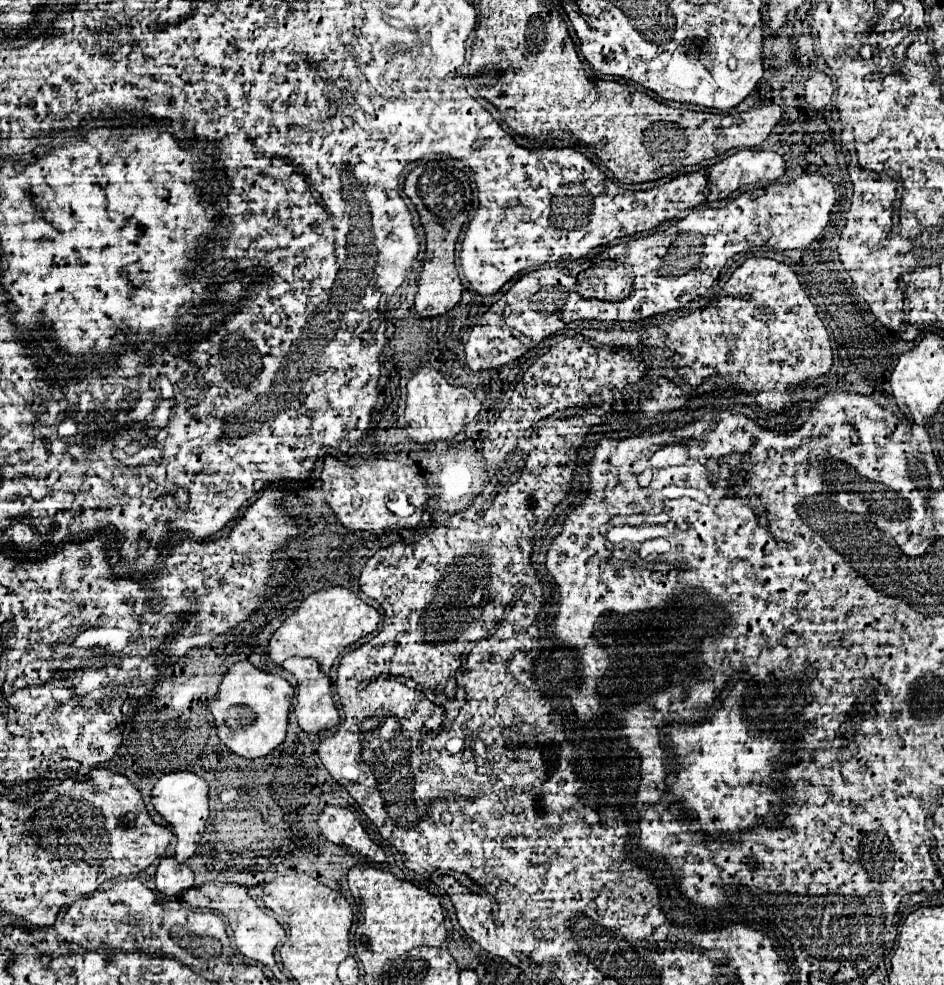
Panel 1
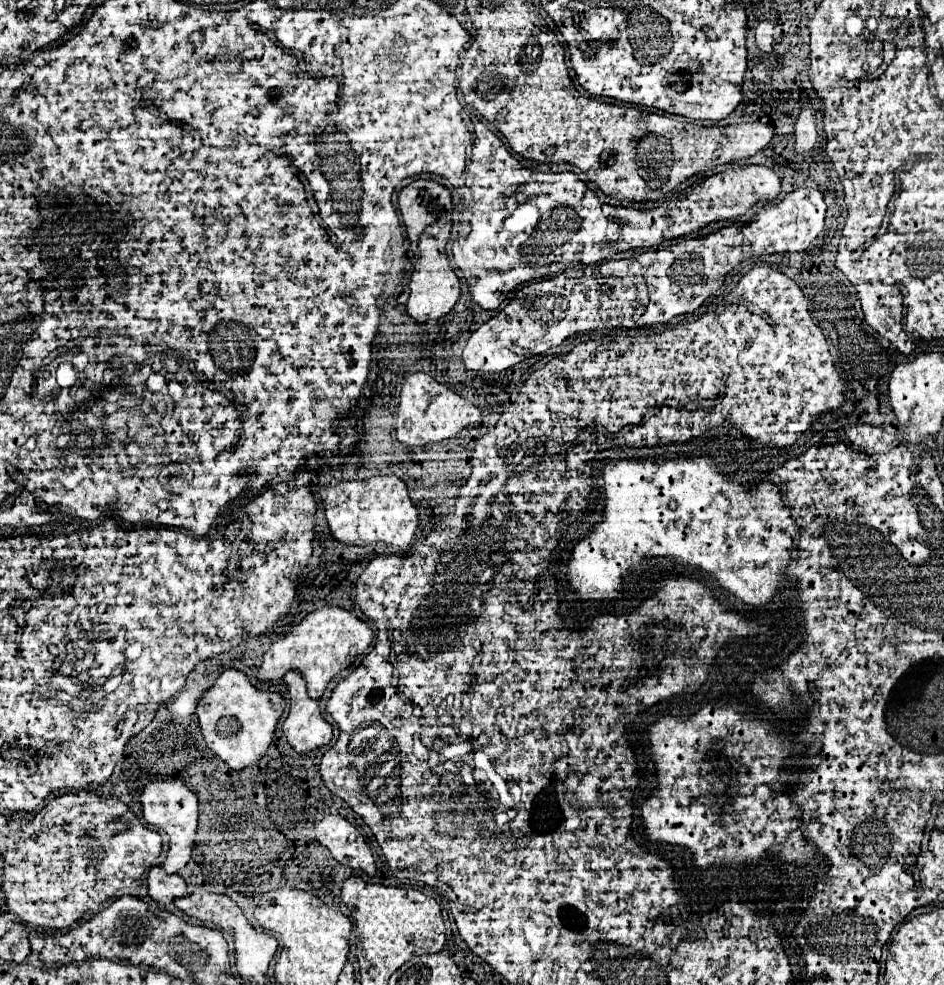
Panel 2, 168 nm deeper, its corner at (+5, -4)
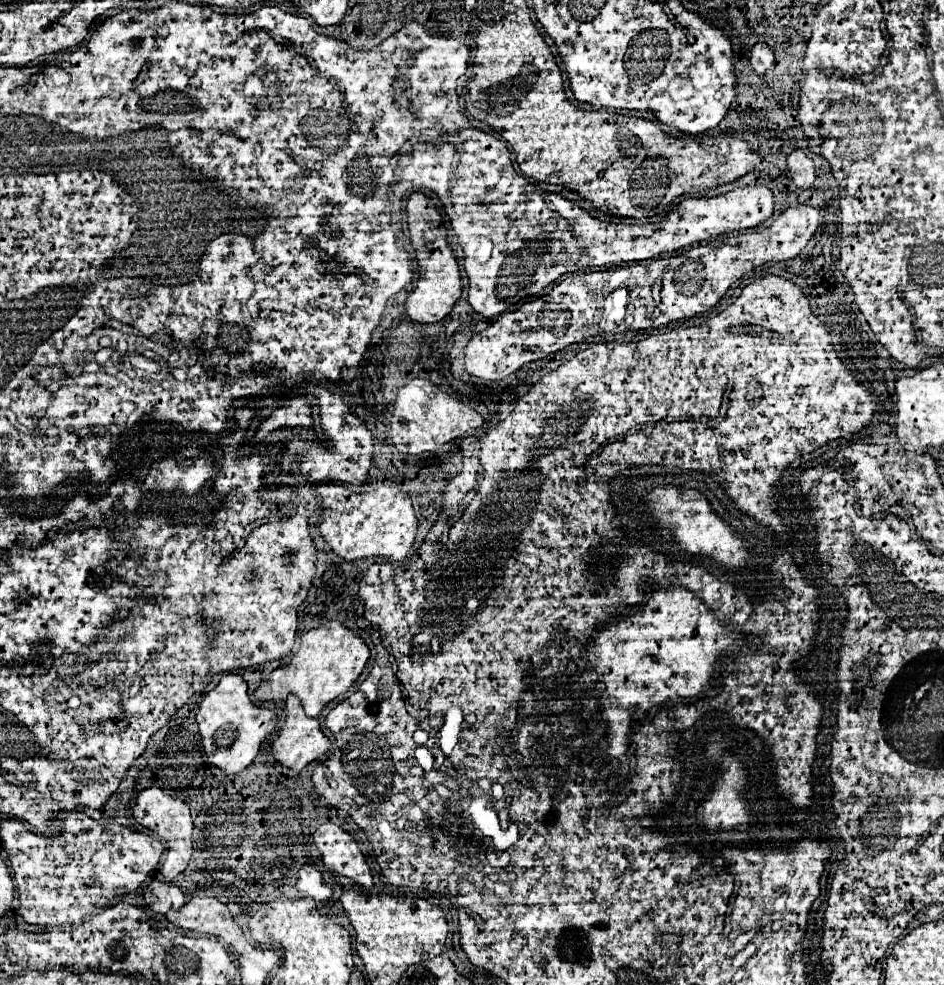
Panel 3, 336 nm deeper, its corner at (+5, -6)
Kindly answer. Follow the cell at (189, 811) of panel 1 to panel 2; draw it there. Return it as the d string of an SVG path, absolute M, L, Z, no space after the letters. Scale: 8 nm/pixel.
M161 780L161 782L149 782L141 794L141 806L143 806L143 818L147 824L167 832L169 836L169 852L163 862L163 868L169 874L179 872L191 858L193 852L193 840L197 830L197 818L199 818L199 800L197 796L185 786L183 780Z

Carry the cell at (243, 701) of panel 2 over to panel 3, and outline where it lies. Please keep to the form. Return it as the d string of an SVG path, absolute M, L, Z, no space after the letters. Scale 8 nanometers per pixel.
M225 674L221 676L219 684L203 696L203 702L197 710L197 724L207 760L225 774L239 774L253 762L261 742L275 730L277 714L273 710L259 708L249 700L247 682L243 676Z

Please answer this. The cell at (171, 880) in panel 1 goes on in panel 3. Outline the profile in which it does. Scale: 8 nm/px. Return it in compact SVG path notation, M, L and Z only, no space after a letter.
M153 880L147 888L145 888L145 904L159 914L165 914L169 910L179 910L185 904L185 896L181 892L181 888L169 884L169 882L157 882Z

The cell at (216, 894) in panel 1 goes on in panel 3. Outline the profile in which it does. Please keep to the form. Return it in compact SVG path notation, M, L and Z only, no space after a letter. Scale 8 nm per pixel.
M193 896L181 910L169 910L165 918L177 928L223 938L229 950L261 950L245 940L227 906L217 898Z

